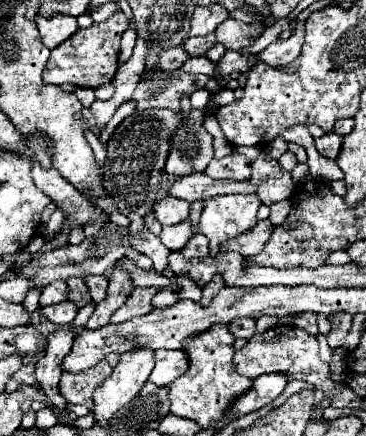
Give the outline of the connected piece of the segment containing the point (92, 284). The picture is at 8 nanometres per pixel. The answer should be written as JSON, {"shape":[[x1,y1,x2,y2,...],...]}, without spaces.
{"shape":[[87,275,85,283,89,287,89,293,93,297,95,303,105,299,105,291,107,291,107,279,103,275]]}

